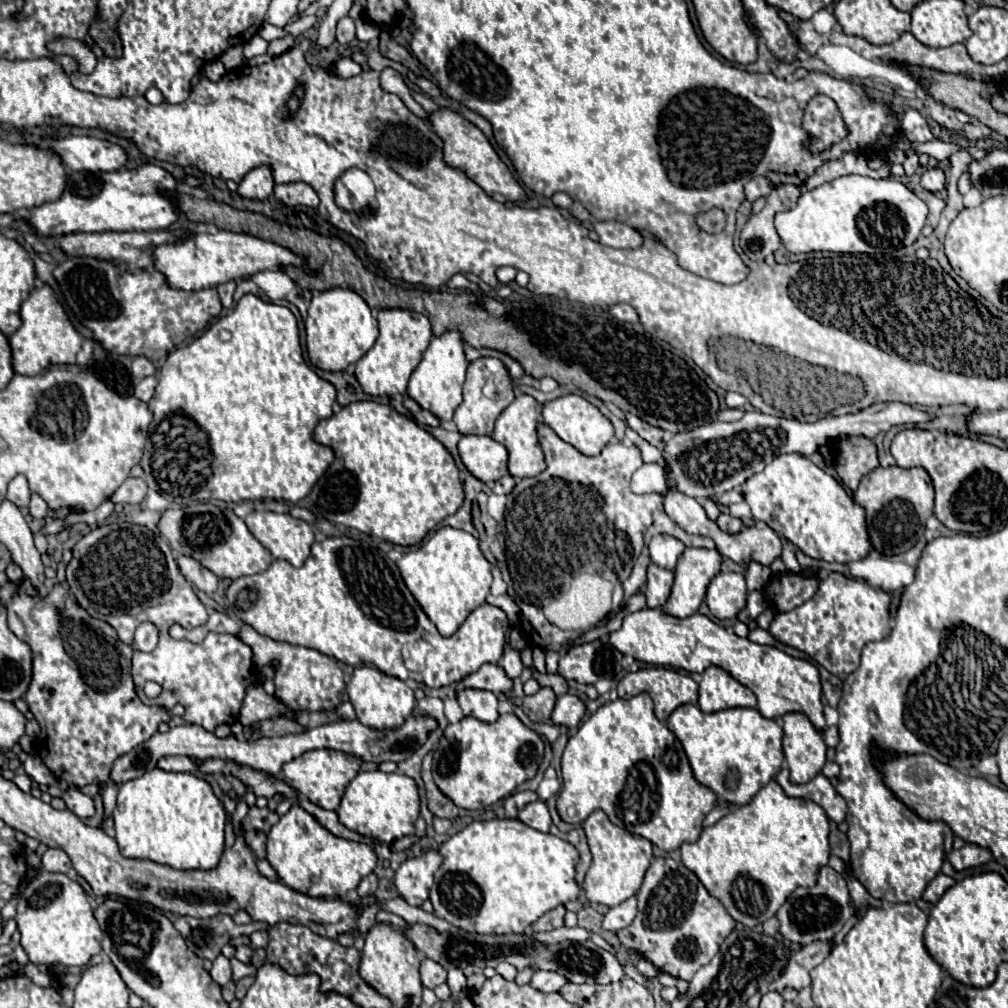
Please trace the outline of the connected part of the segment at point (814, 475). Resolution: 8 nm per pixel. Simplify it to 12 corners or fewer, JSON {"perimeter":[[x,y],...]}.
{"perimeter":[[796,452],[742,484],[810,558],[870,552],[864,508]]}

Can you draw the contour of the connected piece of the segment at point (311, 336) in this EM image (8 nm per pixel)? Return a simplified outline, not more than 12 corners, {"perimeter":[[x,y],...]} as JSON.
{"perimeter":[[348,288],[314,292],[308,358],[342,372],[374,346],[378,324]]}

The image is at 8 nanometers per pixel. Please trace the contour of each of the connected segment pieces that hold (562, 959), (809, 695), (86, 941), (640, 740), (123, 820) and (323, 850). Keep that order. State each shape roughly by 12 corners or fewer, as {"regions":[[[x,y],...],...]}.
{"regions":[[[408,924],[404,936],[444,970],[560,972],[612,984],[624,968],[594,942],[544,944]],[[704,614],[626,616],[610,644],[654,666],[718,666],[758,712],[802,712],[826,702],[814,664],[760,646]],[[42,872],[18,902],[32,964],[86,966],[102,930],[86,892]],[[648,694],[600,706],[562,754],[556,810],[664,852],[718,800]],[[160,768],[122,784],[126,858],[216,868],[226,812],[210,784]],[[292,806],[268,832],[278,878],[344,898],[374,870],[370,846]]]}

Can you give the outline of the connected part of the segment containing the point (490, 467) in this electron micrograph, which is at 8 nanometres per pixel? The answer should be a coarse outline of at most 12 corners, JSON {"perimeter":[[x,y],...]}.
{"perimeter":[[462,436],[458,452],[484,484],[508,474],[508,452],[490,436]]}

